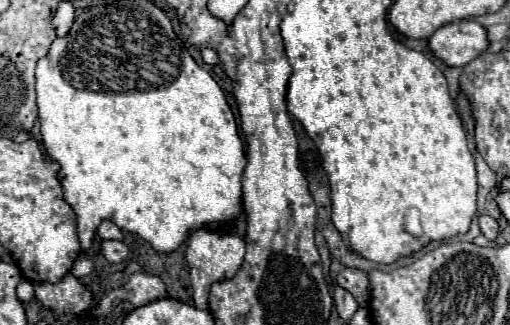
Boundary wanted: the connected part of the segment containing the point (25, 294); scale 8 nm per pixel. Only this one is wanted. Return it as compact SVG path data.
M24 279L21 280L16 288L16 294L23 303L29 302L34 297L33 285Z

